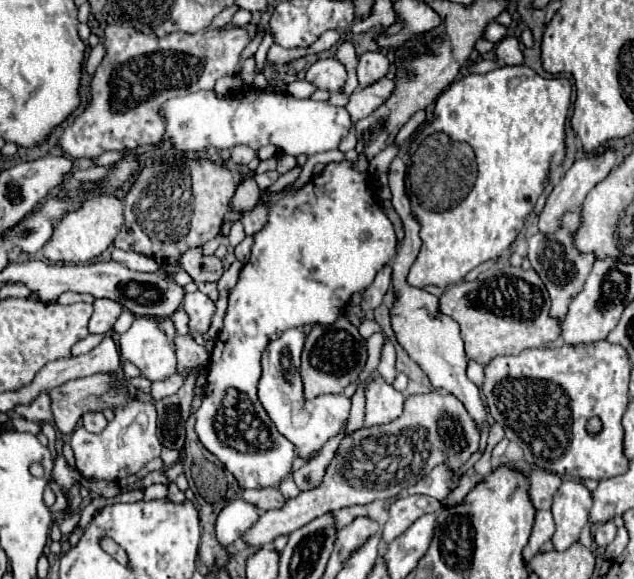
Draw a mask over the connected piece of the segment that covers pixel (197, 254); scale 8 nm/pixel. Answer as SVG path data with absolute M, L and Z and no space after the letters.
M201 246L189 248L175 262L169 262L169 264L175 264L181 270L185 270L197 284L199 282L219 282L219 278L225 272L223 260L217 258L215 254L205 256L203 250L201 250Z

